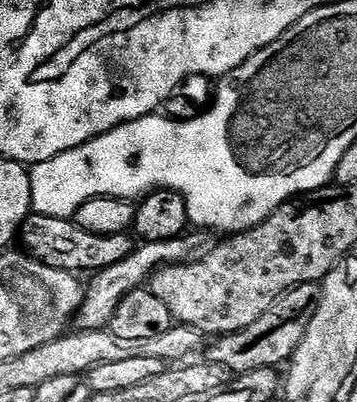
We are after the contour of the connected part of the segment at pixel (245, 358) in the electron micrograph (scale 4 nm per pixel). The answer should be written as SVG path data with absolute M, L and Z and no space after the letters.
M302 284L291 288L272 308L265 310L257 322L245 326L245 330L219 336L205 356L206 363L223 366L232 374L259 371L262 368L278 369L279 364L286 365L301 346L305 330L309 330L309 322L313 322L313 314L317 314L317 306L321 306L322 293L319 284Z

